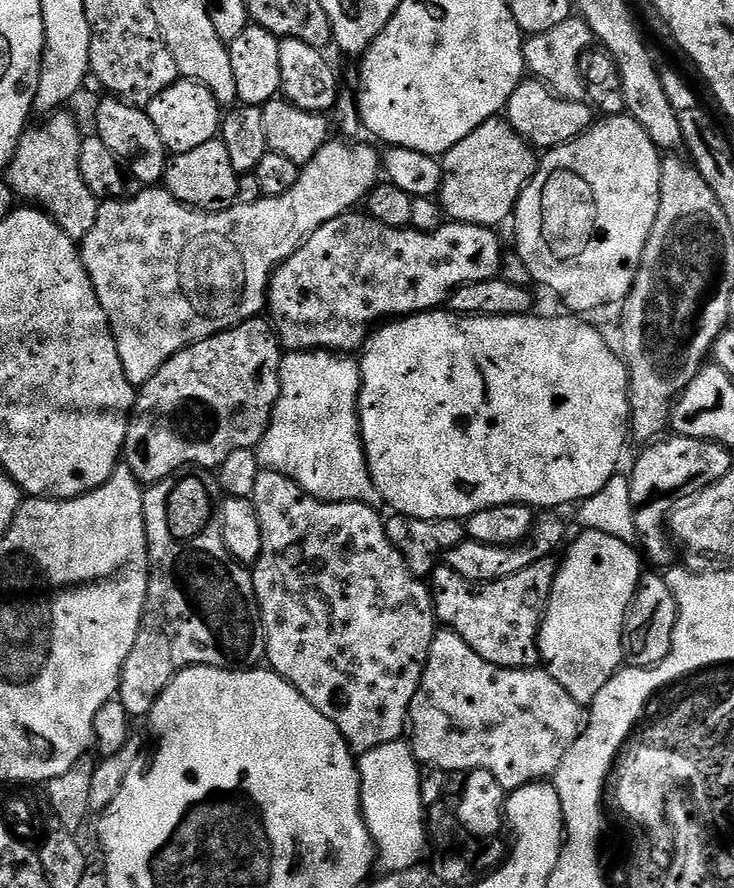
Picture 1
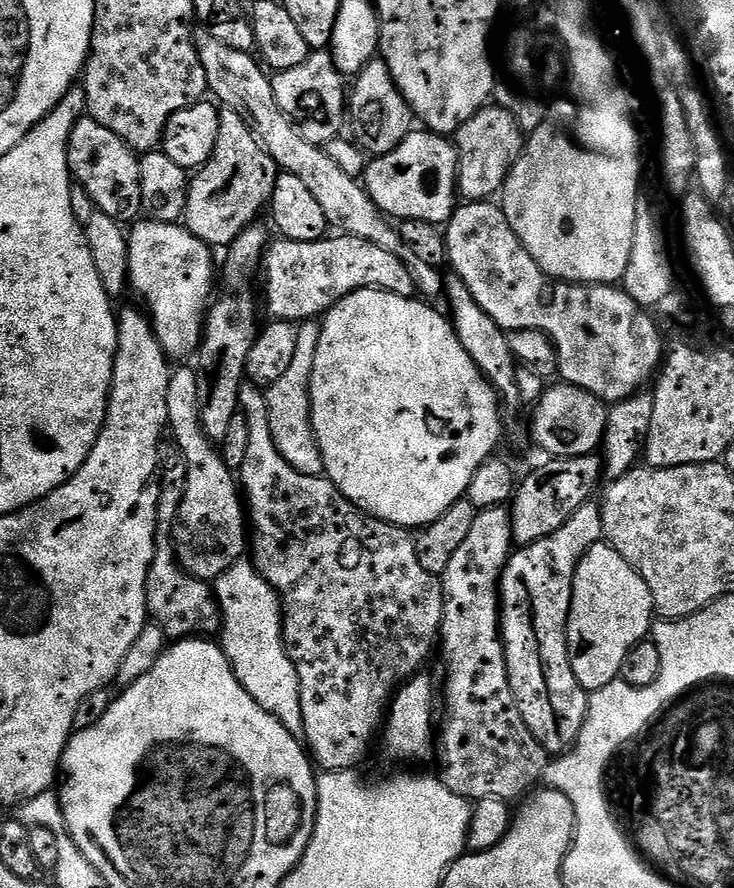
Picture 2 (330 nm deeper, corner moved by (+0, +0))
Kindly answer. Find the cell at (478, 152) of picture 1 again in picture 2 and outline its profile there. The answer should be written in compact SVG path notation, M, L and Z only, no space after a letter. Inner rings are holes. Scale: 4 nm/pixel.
M413 130L394 150L367 162L362 187L385 217L396 222L421 220L441 226L451 220L458 207L458 154L455 143L447 135Z

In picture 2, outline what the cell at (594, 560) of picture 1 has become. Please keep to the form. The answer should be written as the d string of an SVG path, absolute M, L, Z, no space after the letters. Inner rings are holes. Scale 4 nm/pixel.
M608 543L595 544L584 555L574 574L572 609L568 615L568 661L574 670L574 678L578 678L585 692L594 693L619 677L626 654L630 654L632 647L649 635L653 623L652 595L646 582Z

